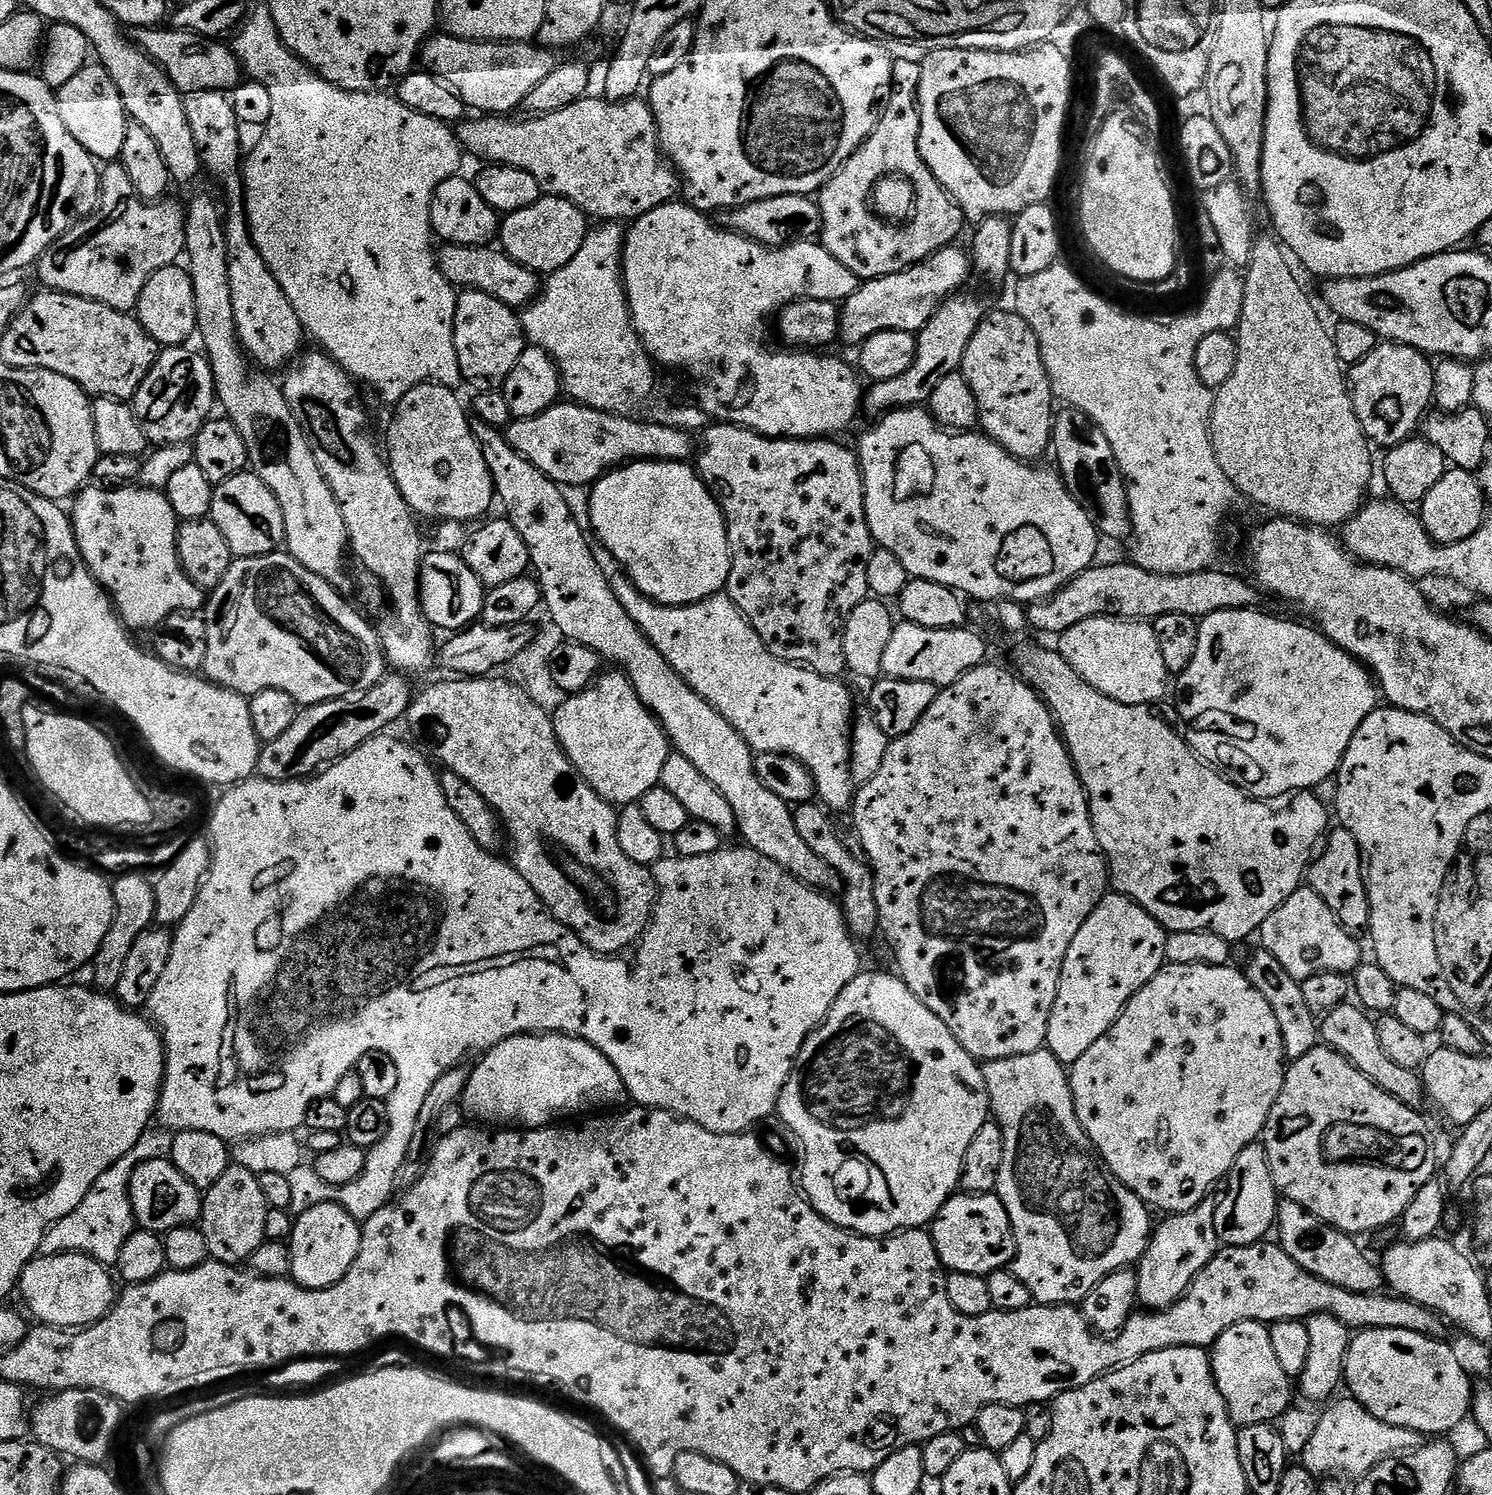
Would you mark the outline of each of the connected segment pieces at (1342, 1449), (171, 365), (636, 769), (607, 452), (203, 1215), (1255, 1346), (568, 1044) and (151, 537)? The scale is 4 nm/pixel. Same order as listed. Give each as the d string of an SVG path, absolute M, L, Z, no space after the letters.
M1333 1399L1327 1405L1329 1408L1325 1407L1321 1411L1318 1428L1314 1430L1314 1434L1310 1436L1310 1440L1306 1442L1304 1447L1302 1463L1306 1470L1312 1472L1313 1476L1317 1478L1340 1478L1336 1476L1359 1478L1367 1474L1375 1464L1382 1462L1387 1456L1394 1456L1398 1452L1408 1452L1411 1448L1417 1448L1422 1443L1421 1433L1411 1432L1398 1426L1390 1426L1386 1422L1374 1418L1374 1414L1370 1414L1370 1410L1366 1410L1366 1406L1362 1406L1356 1400L1340 1399Z
M188 346L165 347L131 401L149 445L195 441L204 423L213 415L212 407L217 407L216 383L208 357L203 351L191 352L190 349Z
M619 670L611 671L597 676L592 687L586 691L569 695L565 699L568 701L554 712L554 723L558 742L568 761L575 766L576 773L609 804L627 806L639 802L650 789L659 785L662 766L666 766L670 751L670 741L662 725L638 698L627 676Z
M557 402L537 416L513 419L506 429L506 435L510 446L514 446L514 450L518 450L518 454L525 456L534 466L538 466L538 470L542 470L542 474L546 474L553 482L565 489L584 487L584 489L587 489L595 484L597 480L603 478L607 472L634 460L679 460L688 462L693 459L692 439L694 439L694 436L691 432L685 432L683 428L658 424L651 419L648 419L649 421L636 420L640 418L633 418L628 414L594 410L593 408L587 408L584 404L575 402L564 403Z
M233 1163L226 1174L222 1174L222 1178L218 1178L218 1182L214 1182L214 1186L210 1186L202 1196L198 1227L206 1238L209 1257L237 1266L243 1265L243 1260L244 1263L251 1261L254 1250L264 1244L268 1210L259 1175Z
M1253 1320L1238 1322L1223 1332L1210 1348L1214 1382L1226 1402L1232 1423L1240 1428L1279 1421L1294 1403L1293 1381L1274 1354L1268 1330L1269 1325Z
M561 1032L511 1036L489 1048L479 1060L480 1065L472 1068L462 1105L476 1119L473 1121L484 1126L511 1126L516 1130L546 1128L581 1114L592 1114L597 1110L623 1105L626 1100L624 1083L622 1078L618 1078L618 1070L610 1066L610 1058L577 1036L563 1036Z
M88 486L75 497L76 505L70 508L72 529L78 550L100 587L112 597L120 621L129 630L154 630L175 612L199 613L206 603L205 589L199 588L184 572L176 545L178 521L174 506L158 488L143 486Z

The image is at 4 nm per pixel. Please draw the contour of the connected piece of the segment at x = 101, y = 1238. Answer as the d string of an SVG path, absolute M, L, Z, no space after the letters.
M149 1127L142 1138L138 1138L134 1150L118 1158L118 1162L114 1162L114 1166L110 1166L110 1170L106 1170L106 1174L102 1174L102 1178L94 1182L94 1186L90 1186L90 1194L86 1194L86 1198L78 1202L77 1208L70 1210L66 1218L54 1222L54 1226L48 1228L48 1233L42 1238L39 1255L57 1256L63 1252L80 1252L102 1265L115 1266L118 1254L122 1254L123 1243L138 1227L130 1202L130 1178L142 1162L171 1157L173 1146L174 1135L169 1129Z

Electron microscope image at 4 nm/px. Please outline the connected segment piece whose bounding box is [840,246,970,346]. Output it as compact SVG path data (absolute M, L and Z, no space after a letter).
M949 246L935 252L929 260L907 268L905 272L883 276L861 283L840 308L840 340L859 346L882 330L902 330L918 334L949 296L955 296L968 280L970 256L960 246Z

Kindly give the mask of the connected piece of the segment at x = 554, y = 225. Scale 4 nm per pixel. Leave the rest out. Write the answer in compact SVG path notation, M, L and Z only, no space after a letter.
M541 195L534 206L509 212L503 217L498 233L499 247L522 266L537 274L551 274L562 270L582 250L582 242L590 231L589 217L578 205L561 196Z

